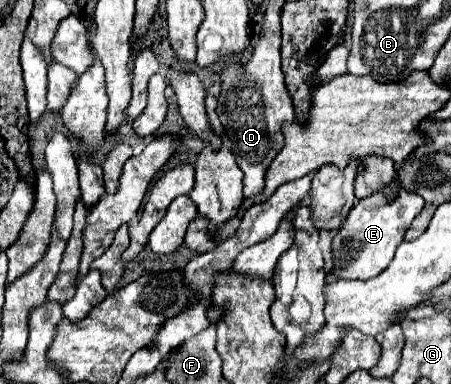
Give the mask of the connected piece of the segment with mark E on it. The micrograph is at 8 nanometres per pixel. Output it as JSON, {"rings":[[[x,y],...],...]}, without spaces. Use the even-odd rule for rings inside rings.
{"rings":[[[399,186],[397,200],[391,204],[387,204],[381,194],[373,194],[365,200],[359,200],[351,208],[343,228],[337,232],[337,240],[341,240],[341,244],[333,246],[333,250],[331,250],[329,276],[337,278],[337,280],[339,278],[369,280],[369,278],[377,276],[393,260],[397,246],[403,242],[405,230],[409,228],[413,218],[421,212],[421,208],[423,208],[421,196],[413,196],[413,194],[405,192],[401,186]],[[345,240],[349,240],[349,242],[345,242]]]}

